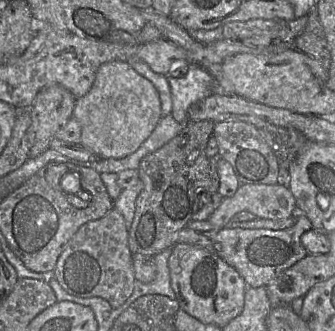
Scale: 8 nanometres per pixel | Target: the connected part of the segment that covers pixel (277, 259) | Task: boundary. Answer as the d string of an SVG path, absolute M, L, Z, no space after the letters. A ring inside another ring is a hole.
M297 212L293 226L283 230L242 229L228 226L220 229L213 240L216 252L242 276L247 287L266 287L283 270L308 255L301 244L301 236L312 229L311 221L306 215Z

